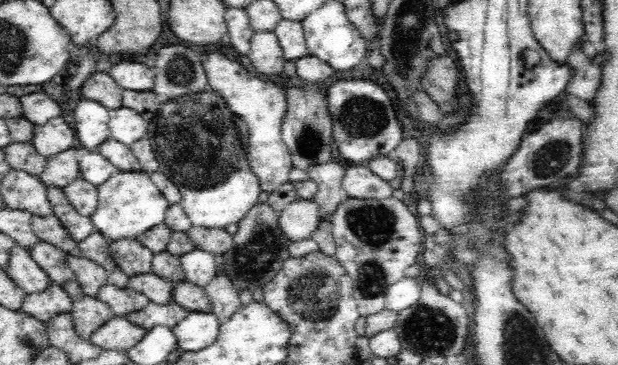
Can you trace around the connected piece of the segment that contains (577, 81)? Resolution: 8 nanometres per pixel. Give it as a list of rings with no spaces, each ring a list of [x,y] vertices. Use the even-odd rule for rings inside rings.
[[[582,35],[567,58],[566,62],[574,68],[572,71],[574,75],[570,77],[564,93],[592,104],[592,99],[596,97],[596,91],[600,89],[601,66],[596,65],[592,59],[586,56],[586,53],[582,52],[580,45],[586,40],[585,35]]]

